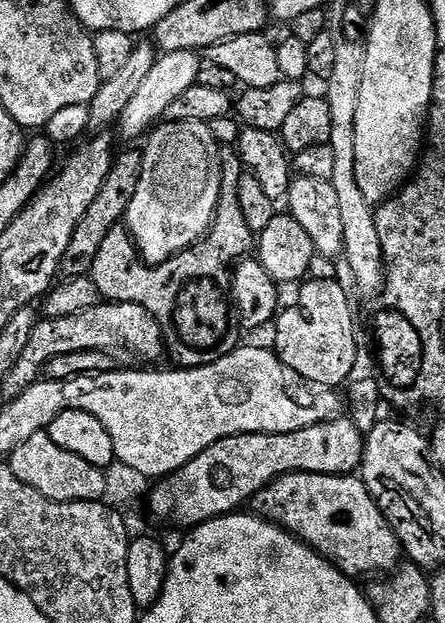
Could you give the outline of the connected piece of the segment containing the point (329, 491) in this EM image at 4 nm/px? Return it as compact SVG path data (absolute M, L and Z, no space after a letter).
M314 472L284 474L262 487L252 497L250 506L259 517L283 526L307 542L343 574L384 576L401 565L399 536L360 476Z

